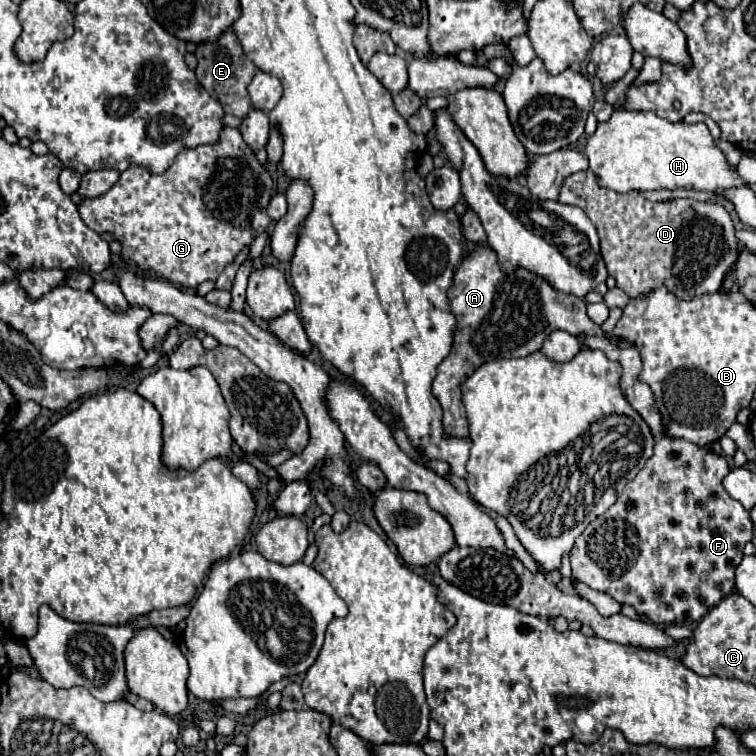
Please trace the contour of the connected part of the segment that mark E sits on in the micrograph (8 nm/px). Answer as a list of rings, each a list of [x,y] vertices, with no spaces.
[[[233,29],[225,31],[217,41],[197,45],[195,57],[197,57],[197,63],[199,63],[197,71],[195,71],[197,81],[205,87],[205,91],[211,97],[217,97],[217,101],[221,103],[225,113],[235,115],[235,117],[245,117],[251,111],[247,85],[255,75],[255,65],[251,61],[247,61],[245,53],[243,53],[243,47],[241,47],[237,35],[233,33]]]

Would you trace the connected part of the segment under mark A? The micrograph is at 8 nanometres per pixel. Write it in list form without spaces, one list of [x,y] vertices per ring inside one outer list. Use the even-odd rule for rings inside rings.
[[[477,245],[461,261],[447,295],[451,311],[457,317],[457,329],[453,337],[453,349],[437,367],[437,377],[433,381],[433,395],[441,401],[445,411],[443,427],[447,435],[467,437],[469,423],[461,403],[461,383],[485,361],[501,357],[525,357],[533,351],[539,351],[545,337],[557,329],[565,329],[575,337],[609,337],[587,317],[585,301],[581,297],[565,295],[553,289],[543,277],[523,267],[505,273],[497,263],[495,251],[487,245]]]

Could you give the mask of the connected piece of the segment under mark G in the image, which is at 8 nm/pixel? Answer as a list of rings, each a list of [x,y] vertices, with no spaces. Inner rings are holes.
[[[225,127],[217,145],[183,149],[163,175],[153,175],[143,167],[129,167],[107,193],[83,199],[77,209],[89,229],[97,233],[107,231],[121,243],[121,259],[125,263],[141,271],[155,271],[159,277],[185,289],[195,289],[203,281],[215,281],[219,273],[235,261],[237,253],[269,227],[271,221],[265,213],[265,205],[271,193],[273,181],[267,169],[257,161],[249,145],[245,145],[239,129]]]

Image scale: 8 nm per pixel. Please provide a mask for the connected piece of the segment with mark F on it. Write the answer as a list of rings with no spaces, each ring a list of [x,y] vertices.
[[[665,435],[655,439],[655,453],[653,457],[645,463],[645,467],[627,483],[627,487],[623,489],[623,493],[617,497],[617,501],[601,515],[597,517],[593,523],[589,523],[585,527],[585,531],[577,537],[573,551],[571,551],[571,567],[573,567],[573,577],[583,581],[585,585],[589,585],[595,591],[603,591],[607,595],[611,595],[613,599],[617,599],[621,605],[633,605],[641,615],[645,615],[647,619],[651,619],[657,625],[671,625],[671,623],[697,623],[699,619],[703,619],[703,615],[709,613],[709,609],[713,609],[713,605],[717,605],[723,597],[727,597],[733,587],[735,587],[735,569],[743,559],[743,547],[745,543],[751,541],[753,537],[753,523],[749,517],[749,511],[743,509],[743,505],[739,501],[735,501],[733,497],[729,497],[721,485],[721,481],[725,479],[725,475],[729,473],[729,463],[723,455],[717,453],[705,453],[701,451],[697,445],[685,441],[685,439],[669,439]]]

